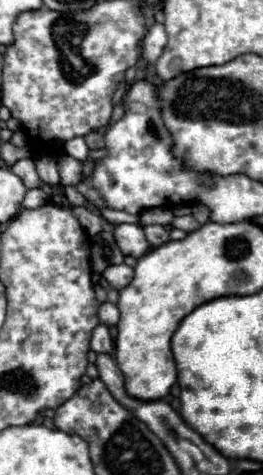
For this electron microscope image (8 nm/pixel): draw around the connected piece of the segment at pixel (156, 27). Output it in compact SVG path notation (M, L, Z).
M154 22L152 28L148 30L148 34L142 40L142 52L144 52L146 62L154 64L160 58L162 50L166 48L166 42L168 42L168 36L166 36L164 26L158 24L158 22Z

